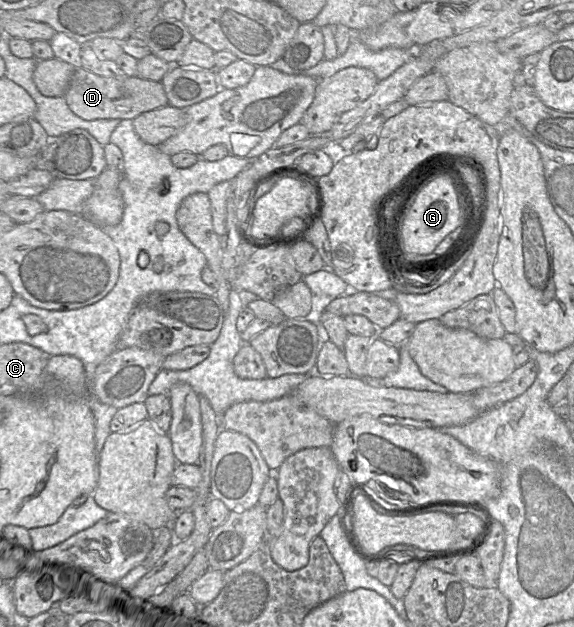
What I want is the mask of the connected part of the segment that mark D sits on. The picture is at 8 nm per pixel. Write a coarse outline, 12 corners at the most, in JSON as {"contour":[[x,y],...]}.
{"contour":[[75,70],[64,97],[84,120],[168,105],[161,81]]}

